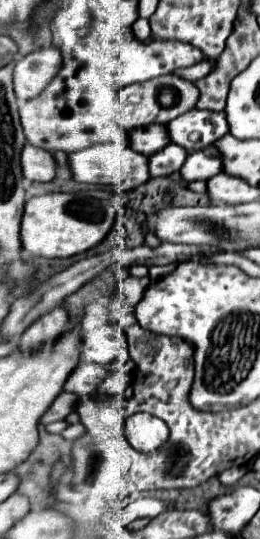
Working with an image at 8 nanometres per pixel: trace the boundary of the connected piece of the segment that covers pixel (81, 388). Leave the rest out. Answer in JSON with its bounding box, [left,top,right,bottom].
[64,362,108,396]

